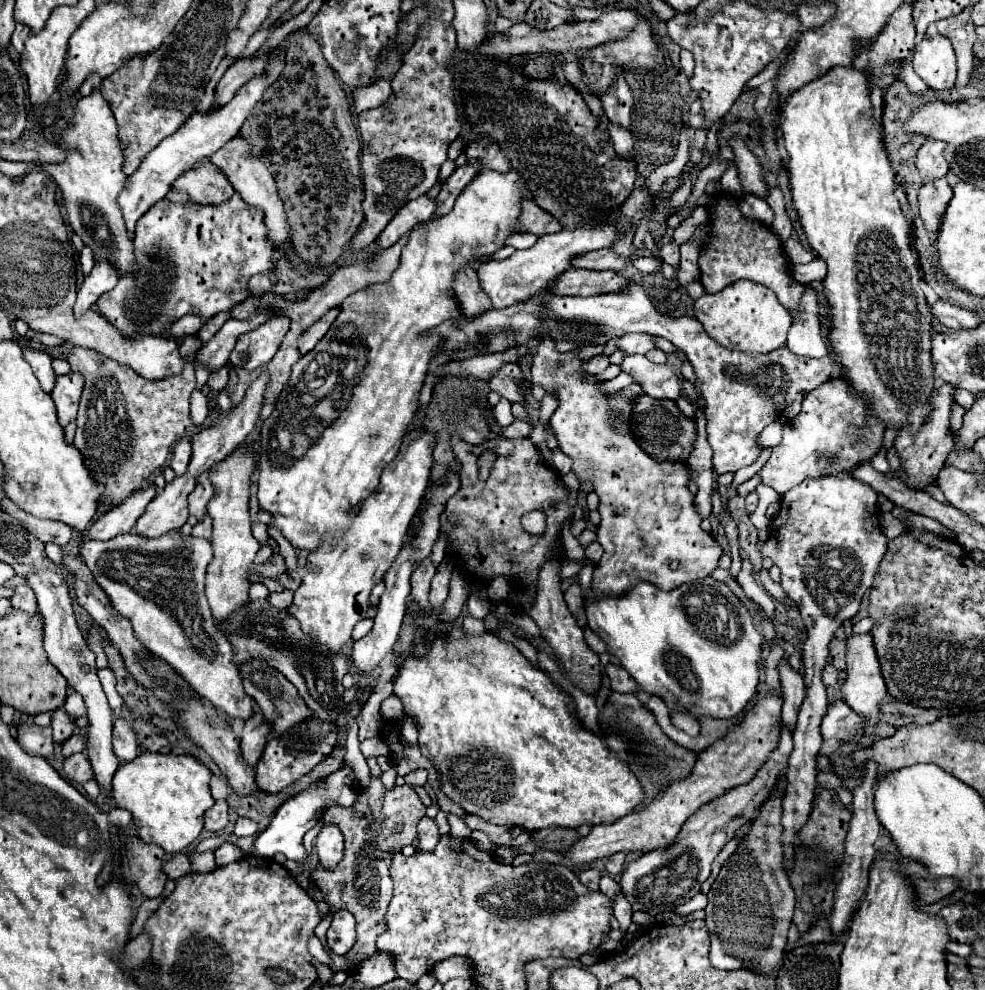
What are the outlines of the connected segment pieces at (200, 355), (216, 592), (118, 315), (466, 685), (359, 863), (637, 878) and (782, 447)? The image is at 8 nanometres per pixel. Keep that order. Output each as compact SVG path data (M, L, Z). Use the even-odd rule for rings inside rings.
M270 305L268 311L262 311L262 313L254 313L254 317L248 317L246 321L242 319L228 319L222 329L208 341L202 345L202 349L196 353L196 361L200 365L210 365L212 371L220 369L226 361L228 361L228 355L230 351L234 349L236 345L236 339L238 335L242 333L250 333L254 331L258 325L266 323L270 319L270 311L276 309L276 305Z
M238 447L230 457L216 463L210 471L210 481L214 485L214 497L210 499L208 513L212 517L212 549L214 559L208 565L206 575L206 597L212 609L212 615L222 621L236 607L246 605L248 599L248 565L254 561L260 543L252 537L250 531L250 513L248 513L248 497L254 473L254 447L246 451L246 447Z
M170 187L166 197L138 219L134 237L134 269L122 277L110 293L104 293L102 299L96 301L98 313L106 317L116 329L120 329L120 333L128 339L152 335L174 339L180 345L184 337L164 335L174 321L182 319L184 315L198 315L208 321L220 311L230 311L234 305L238 305L238 301L248 297L248 281L252 275L262 271L276 271L272 269L274 253L276 249L270 245L262 209L246 205L238 193L220 205L200 205L192 203L184 193Z
M454 629L448 637L438 635L438 639L432 643L430 653L424 659L416 659L412 655L404 657L404 661L398 665L398 677L394 679L394 695L402 699L404 703L404 713L414 715L420 721L420 735L418 735L418 747L420 753L430 759L438 771L438 781L440 789L446 797L450 797L456 805L460 805L466 813L478 815L488 823L494 825L504 825L504 827L522 827L524 831L538 831L538 829L552 829L552 827L566 827L566 829L576 829L580 825L608 825L624 817L626 813L632 813L642 801L644 801L644 791L636 775L630 771L628 765L624 765L610 749L604 747L604 743L580 727L578 719L574 717L576 709L570 709L568 705L572 703L572 697L566 693L540 669L536 669L512 643L500 639L498 635L484 633L482 637L472 637L464 629Z
M380 777L370 781L370 789L366 793L360 793L358 801L352 807L332 807L324 813L322 821L326 825L338 825L344 835L344 857L340 865L336 869L330 869L330 873L318 873L318 869L312 871L312 881L316 883L316 887L320 887L326 903L330 905L330 913L321 920L314 933L330 954L332 971L352 973L366 957L376 953L376 939L378 933L386 931L384 915L394 891L392 879L388 875L390 857L394 851L400 851L416 839L416 825L424 815L426 807L410 785L384 789ZM398 823L402 823L404 829L400 833L394 833L394 825ZM340 909L346 909L356 917L358 931L356 945L342 957L334 955L326 943L326 932L331 925L332 913Z
M782 729L778 747L770 753L770 757L756 771L750 783L730 789L726 795L698 809L686 821L686 825L682 825L678 837L670 847L652 849L642 857L630 861L620 877L620 889L628 899L628 903L632 905L632 911L644 911L656 917L674 911L676 907L690 901L696 893L700 893L700 885L710 877L712 861L716 859L720 849L734 837L734 831L740 825L748 823L750 817L756 813L756 809L766 801L766 795L776 787L774 781L778 781L778 775L786 771L790 753L792 753L792 733Z
M836 377L810 391L802 401L798 417L784 425L782 443L772 449L770 459L760 471L760 481L772 487L778 495L800 485L806 479L838 475L868 463L882 449L884 425L870 417L870 407L862 397L852 393L852 387Z

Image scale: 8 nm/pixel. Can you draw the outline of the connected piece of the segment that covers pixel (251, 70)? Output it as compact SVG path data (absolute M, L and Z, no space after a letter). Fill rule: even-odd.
M268 55L264 57L258 57L258 59L240 59L236 61L232 67L228 67L228 71L224 73L224 77L220 79L220 83L216 85L216 95L218 95L218 103L220 107L226 105L234 93L246 83L250 81L252 77L256 75L262 75L264 73L264 67L268 63Z

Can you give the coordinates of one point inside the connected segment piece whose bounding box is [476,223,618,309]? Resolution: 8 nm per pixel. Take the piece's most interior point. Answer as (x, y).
(528, 272)

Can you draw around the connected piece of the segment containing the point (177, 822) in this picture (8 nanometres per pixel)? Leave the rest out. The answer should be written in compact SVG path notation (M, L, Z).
M140 753L134 761L124 763L112 781L112 799L118 807L132 813L134 827L144 843L156 843L166 853L186 849L204 827L204 813L214 805L210 795L210 769L194 755L160 755Z

